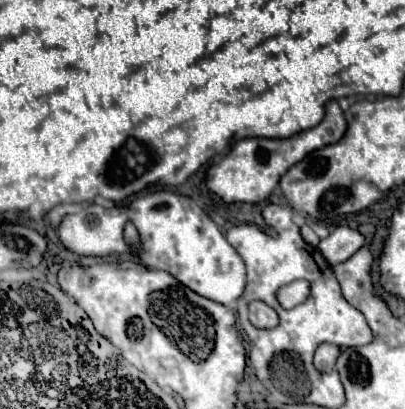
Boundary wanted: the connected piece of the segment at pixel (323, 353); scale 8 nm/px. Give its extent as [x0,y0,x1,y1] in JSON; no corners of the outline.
[313,343,339,373]

